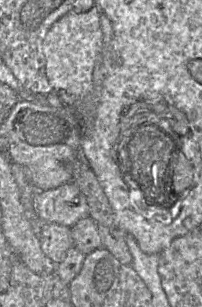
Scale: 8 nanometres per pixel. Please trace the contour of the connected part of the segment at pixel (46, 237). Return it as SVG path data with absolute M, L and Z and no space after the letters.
M41 223L38 230L43 253L53 263L59 264L73 246L71 227L57 223Z

